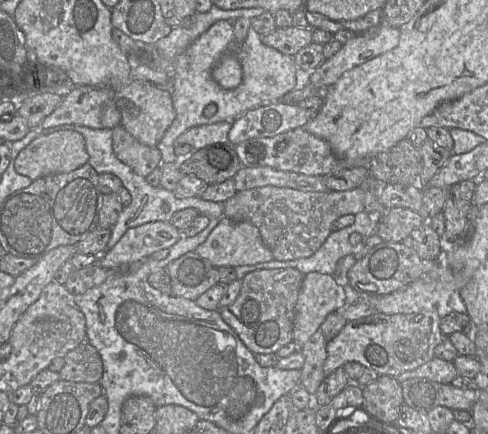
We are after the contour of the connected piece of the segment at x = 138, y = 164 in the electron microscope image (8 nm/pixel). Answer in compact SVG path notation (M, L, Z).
M121 125L112 129L112 147L121 162L145 178L162 164L157 146L150 147L140 143Z

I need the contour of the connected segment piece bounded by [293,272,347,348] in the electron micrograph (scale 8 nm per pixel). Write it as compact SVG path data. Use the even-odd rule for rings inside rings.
M319 272L304 275L295 307L293 341L301 348L327 315L345 306L344 289L334 276Z

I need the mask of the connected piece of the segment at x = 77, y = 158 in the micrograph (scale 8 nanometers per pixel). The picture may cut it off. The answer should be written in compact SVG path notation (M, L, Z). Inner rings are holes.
M60 130L41 134L23 148L15 159L18 174L36 180L48 175L68 173L88 162L88 152L84 137L75 130Z

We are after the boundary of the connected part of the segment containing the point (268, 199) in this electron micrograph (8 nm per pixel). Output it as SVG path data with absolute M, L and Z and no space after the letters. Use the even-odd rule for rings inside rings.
M263 186L237 193L224 203L224 215L232 221L246 221L256 226L263 242L271 250L273 259L289 261L312 256L333 231L334 223L342 216L363 212L365 193L362 188L348 191L305 192L292 188Z

